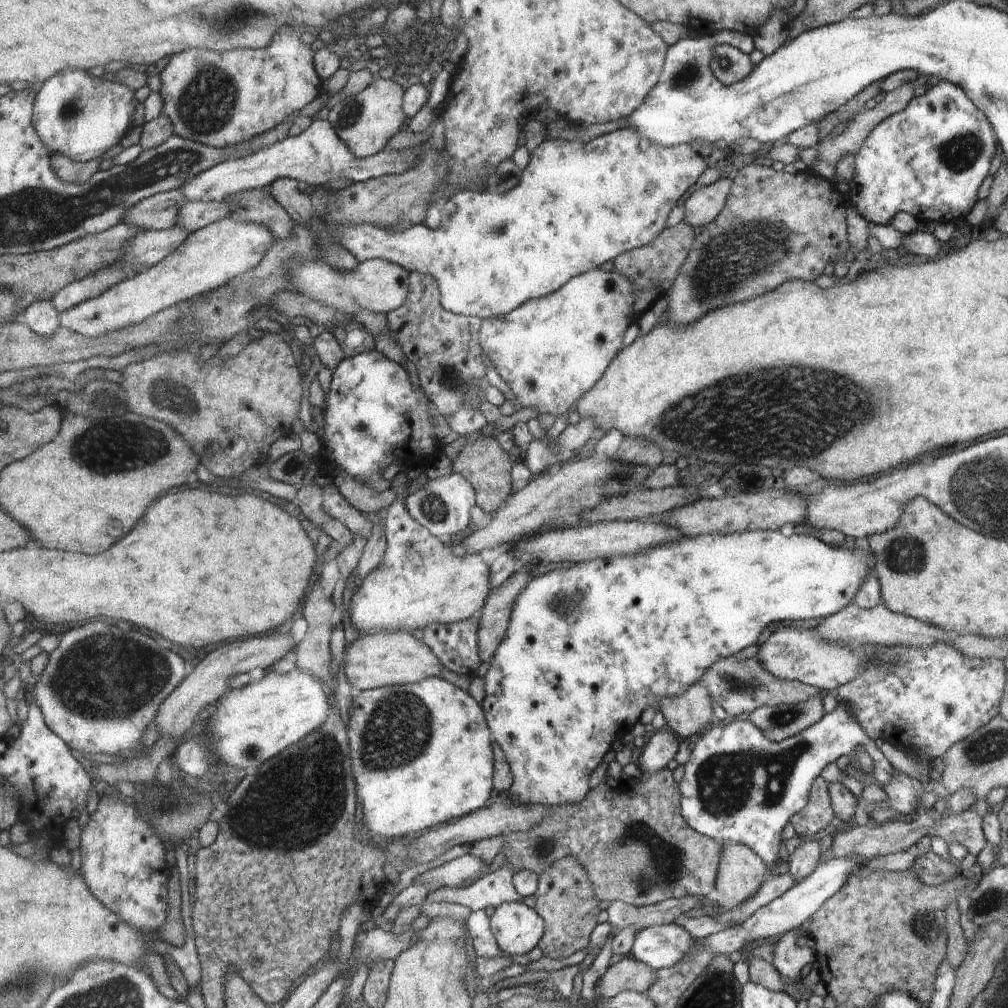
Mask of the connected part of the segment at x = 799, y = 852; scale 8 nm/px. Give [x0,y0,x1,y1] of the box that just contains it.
[789,841,820,883]

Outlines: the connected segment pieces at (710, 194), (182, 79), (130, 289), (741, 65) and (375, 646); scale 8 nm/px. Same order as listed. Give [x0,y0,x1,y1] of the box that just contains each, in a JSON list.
[[684,177,733,230],[160,26,320,150],[61,217,276,337],[711,44,754,85],[343,630,443,693]]

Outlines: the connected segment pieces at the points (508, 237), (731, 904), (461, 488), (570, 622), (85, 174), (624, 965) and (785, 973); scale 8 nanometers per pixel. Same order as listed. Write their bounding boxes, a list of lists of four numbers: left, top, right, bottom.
[[324,127,706,319],[715,842,766,911],[406,473,474,540],[483,529,875,806],[52,153,104,184],[596,957,656,999],[772,931,817,981]]

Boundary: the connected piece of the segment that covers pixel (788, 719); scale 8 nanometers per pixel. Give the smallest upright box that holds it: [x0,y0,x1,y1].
[748,695,823,743]

